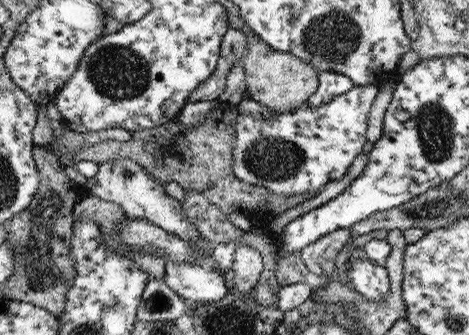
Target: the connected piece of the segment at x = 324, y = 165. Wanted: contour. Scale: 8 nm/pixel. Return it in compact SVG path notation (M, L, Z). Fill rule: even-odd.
M354 85L347 93L336 97L333 101L311 107L308 103L289 111L270 111L270 119L260 119L240 113L236 109L234 122L235 142L233 142L233 173L242 182L260 185L272 194L282 196L305 195L322 191L322 187L338 181L347 175L354 159L363 151L367 143L370 109L375 97L379 95L379 87L374 85Z

